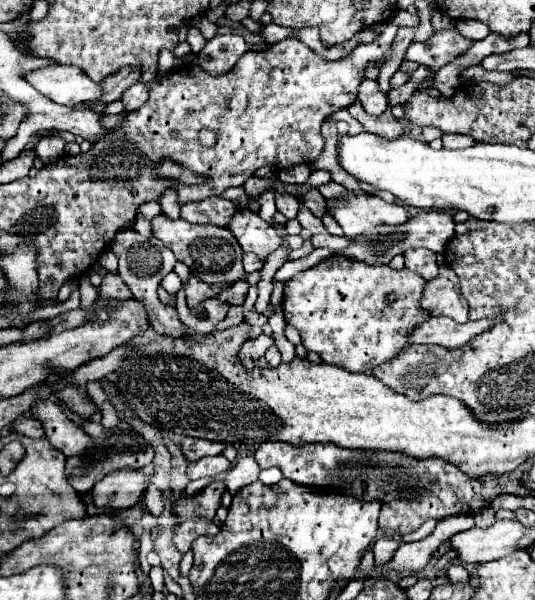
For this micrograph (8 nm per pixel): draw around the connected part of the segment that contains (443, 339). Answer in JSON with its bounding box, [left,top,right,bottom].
[409,315,501,349]

